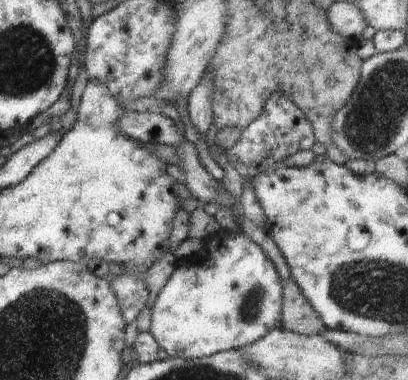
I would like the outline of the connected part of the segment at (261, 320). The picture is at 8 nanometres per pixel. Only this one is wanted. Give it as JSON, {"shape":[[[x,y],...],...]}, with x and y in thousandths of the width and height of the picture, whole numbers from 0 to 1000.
{"shape":[[[554,603],[529,611],[505,639],[505,655],[490,671],[466,674],[431,695],[370,811],[365,871],[417,939],[483,945],[618,911],[689,853],[696,737],[647,658],[600,613]]]}

